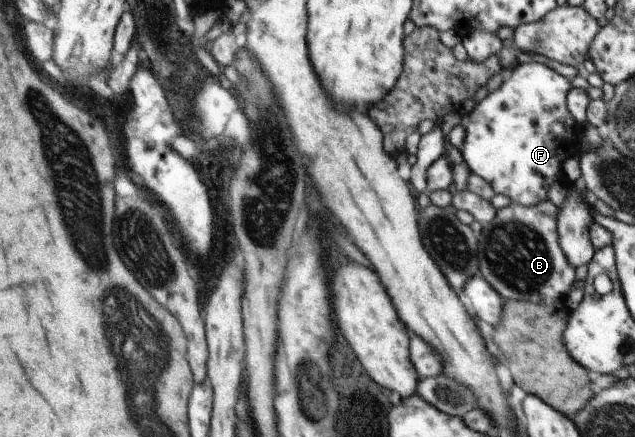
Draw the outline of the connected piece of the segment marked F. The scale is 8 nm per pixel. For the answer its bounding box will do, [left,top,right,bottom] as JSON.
[462,62,583,207]

